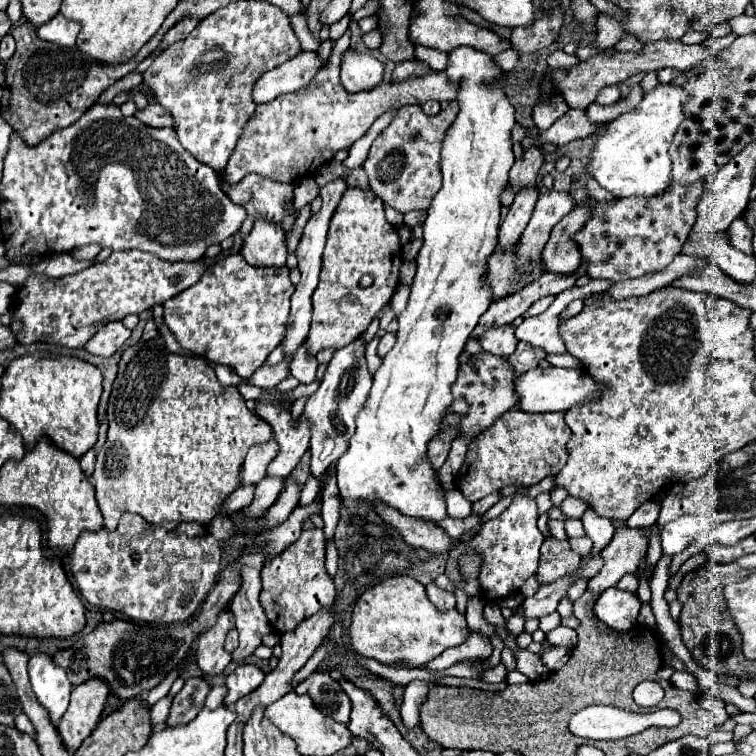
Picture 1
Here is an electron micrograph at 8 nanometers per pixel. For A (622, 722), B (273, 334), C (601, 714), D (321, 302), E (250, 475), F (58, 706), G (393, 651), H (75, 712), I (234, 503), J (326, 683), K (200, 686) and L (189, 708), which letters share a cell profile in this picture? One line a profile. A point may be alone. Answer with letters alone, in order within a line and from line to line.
A C
B
D
E
F
G
H
I
J
K L

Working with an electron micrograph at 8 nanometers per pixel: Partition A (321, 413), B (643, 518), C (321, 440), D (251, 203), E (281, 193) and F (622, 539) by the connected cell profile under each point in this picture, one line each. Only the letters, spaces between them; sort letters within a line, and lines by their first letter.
A C
B
D E
F

